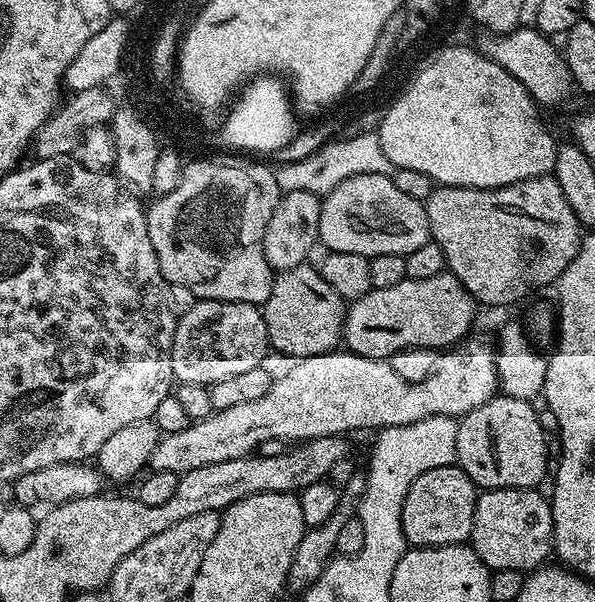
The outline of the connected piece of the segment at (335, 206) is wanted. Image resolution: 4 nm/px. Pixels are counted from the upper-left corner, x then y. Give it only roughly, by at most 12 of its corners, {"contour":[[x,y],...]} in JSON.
{"contour":[[388,174],[323,195],[328,242],[430,241],[428,208]]}

